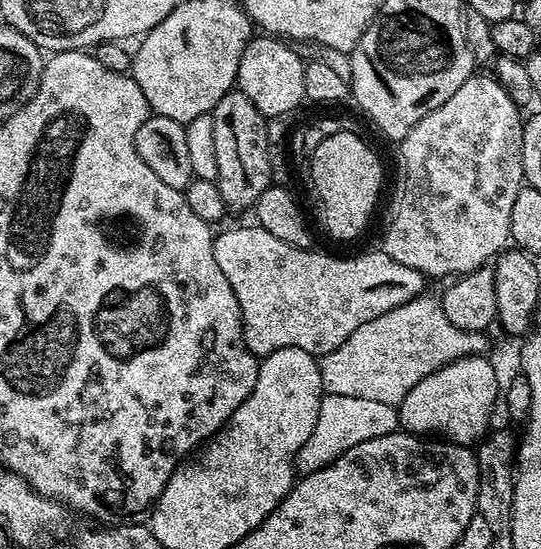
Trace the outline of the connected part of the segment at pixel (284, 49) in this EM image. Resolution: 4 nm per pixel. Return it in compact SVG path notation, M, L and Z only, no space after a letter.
M257 34L247 42L243 58L239 58L239 74L236 87L261 111L262 116L285 116L296 110L305 100L303 74L306 61L290 43L273 34Z

